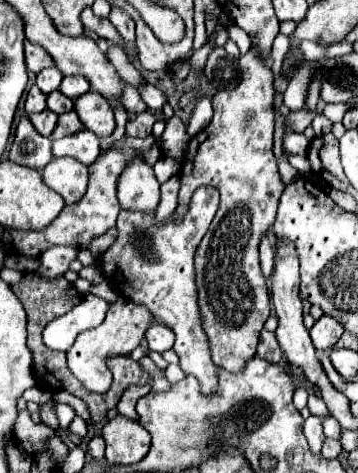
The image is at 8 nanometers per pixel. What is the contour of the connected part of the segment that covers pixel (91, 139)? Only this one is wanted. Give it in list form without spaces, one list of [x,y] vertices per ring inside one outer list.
[[[82,130],[78,134],[70,134],[62,140],[54,140],[52,142],[52,154],[56,158],[70,156],[70,158],[76,158],[82,164],[90,166],[100,154],[100,140],[94,132]]]

